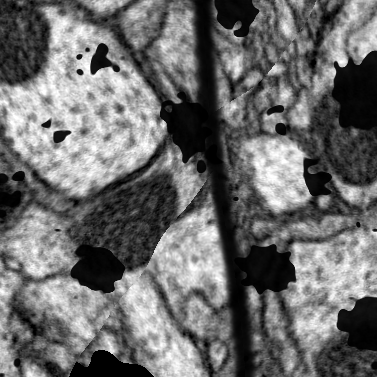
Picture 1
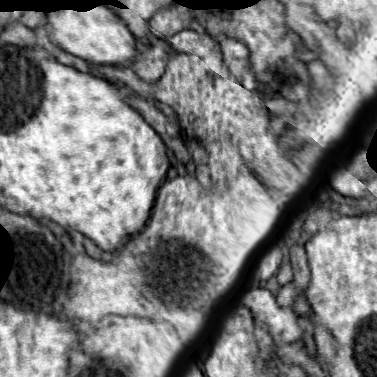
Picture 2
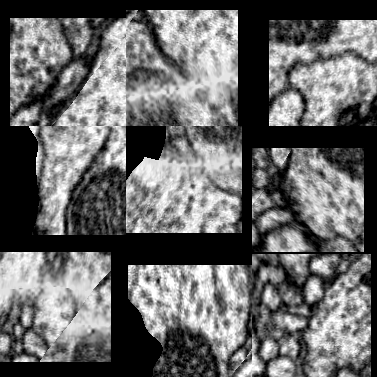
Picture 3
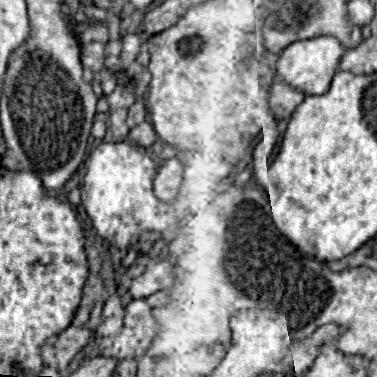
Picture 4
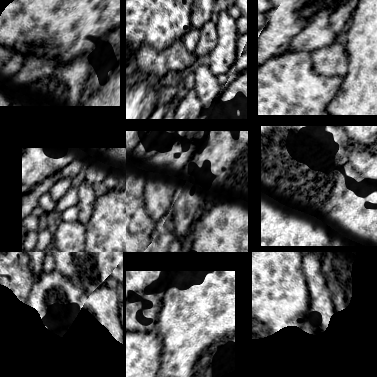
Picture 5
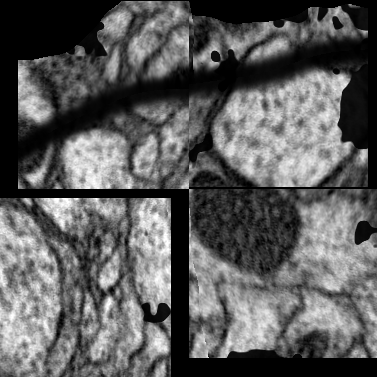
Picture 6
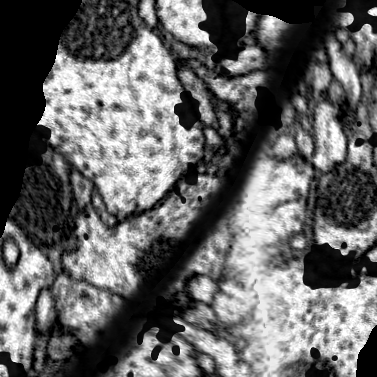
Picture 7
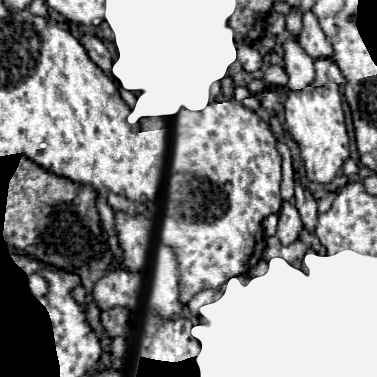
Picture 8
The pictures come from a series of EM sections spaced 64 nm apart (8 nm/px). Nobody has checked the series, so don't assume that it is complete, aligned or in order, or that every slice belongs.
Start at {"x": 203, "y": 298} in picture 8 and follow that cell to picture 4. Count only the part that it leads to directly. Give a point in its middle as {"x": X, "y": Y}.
{"x": 203, "y": 361}

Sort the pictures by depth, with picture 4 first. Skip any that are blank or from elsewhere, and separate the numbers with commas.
4, 6, 5, 1, 3, 2, 7, 8

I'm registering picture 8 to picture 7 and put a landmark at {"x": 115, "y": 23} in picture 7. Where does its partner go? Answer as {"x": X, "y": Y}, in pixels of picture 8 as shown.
{"x": 21, "y": 36}

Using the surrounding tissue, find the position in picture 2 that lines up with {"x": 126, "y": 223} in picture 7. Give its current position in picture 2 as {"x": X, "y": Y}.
{"x": 128, "y": 253}

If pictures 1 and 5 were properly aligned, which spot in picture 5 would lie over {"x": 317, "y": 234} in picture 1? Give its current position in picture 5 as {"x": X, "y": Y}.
{"x": 140, "y": 45}

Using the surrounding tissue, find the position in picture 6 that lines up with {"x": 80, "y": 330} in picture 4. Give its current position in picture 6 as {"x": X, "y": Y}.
{"x": 67, "y": 339}

